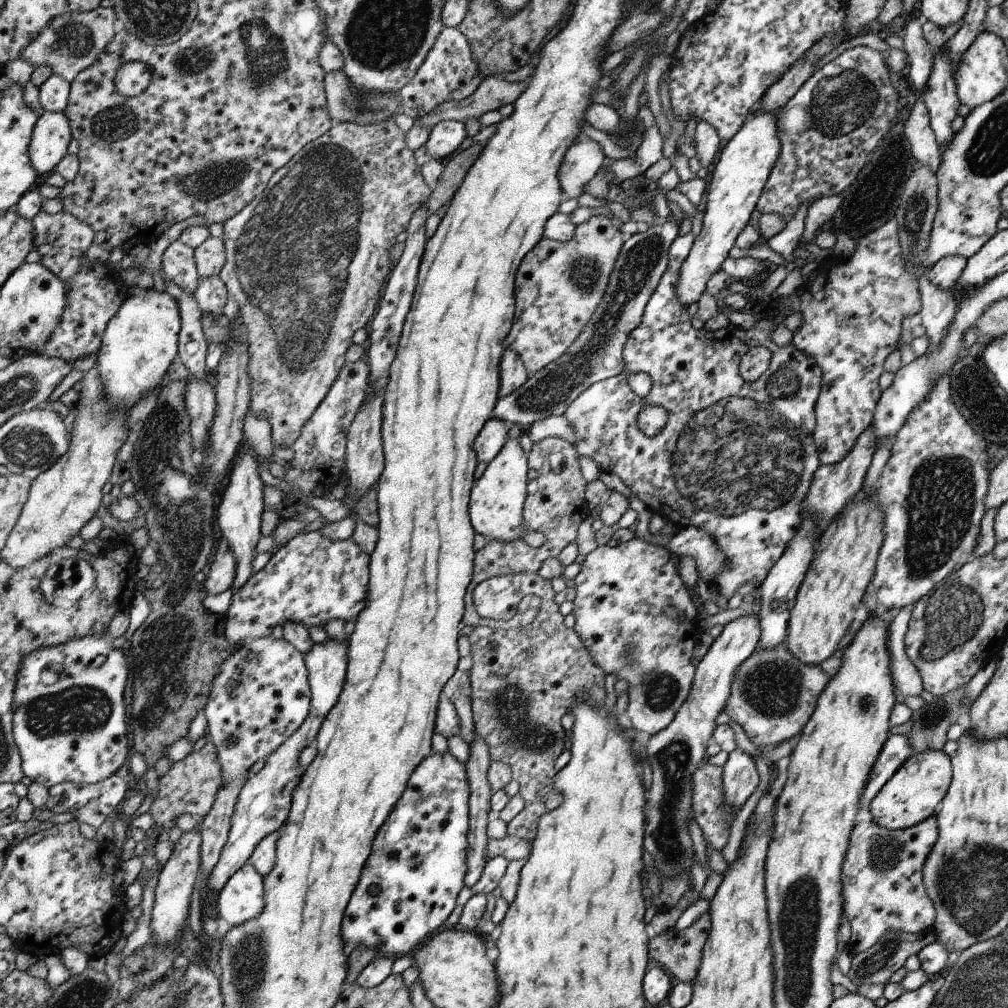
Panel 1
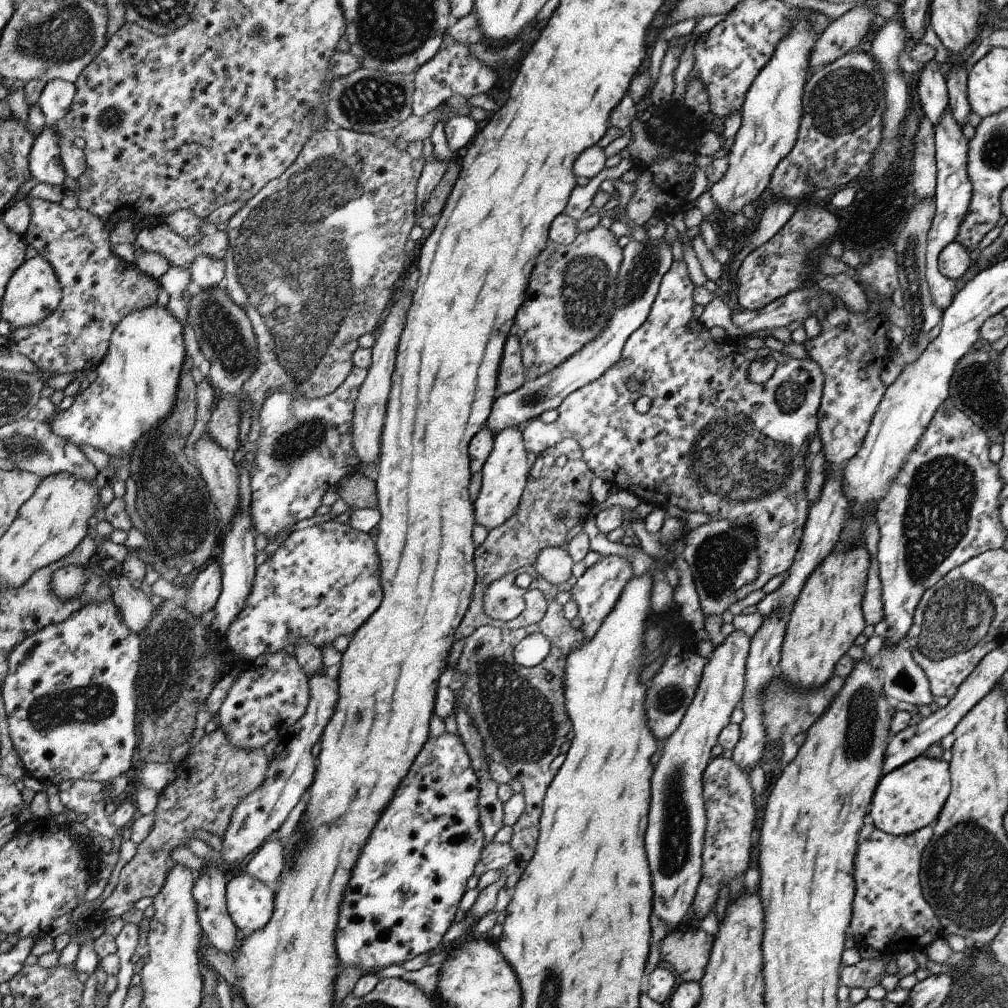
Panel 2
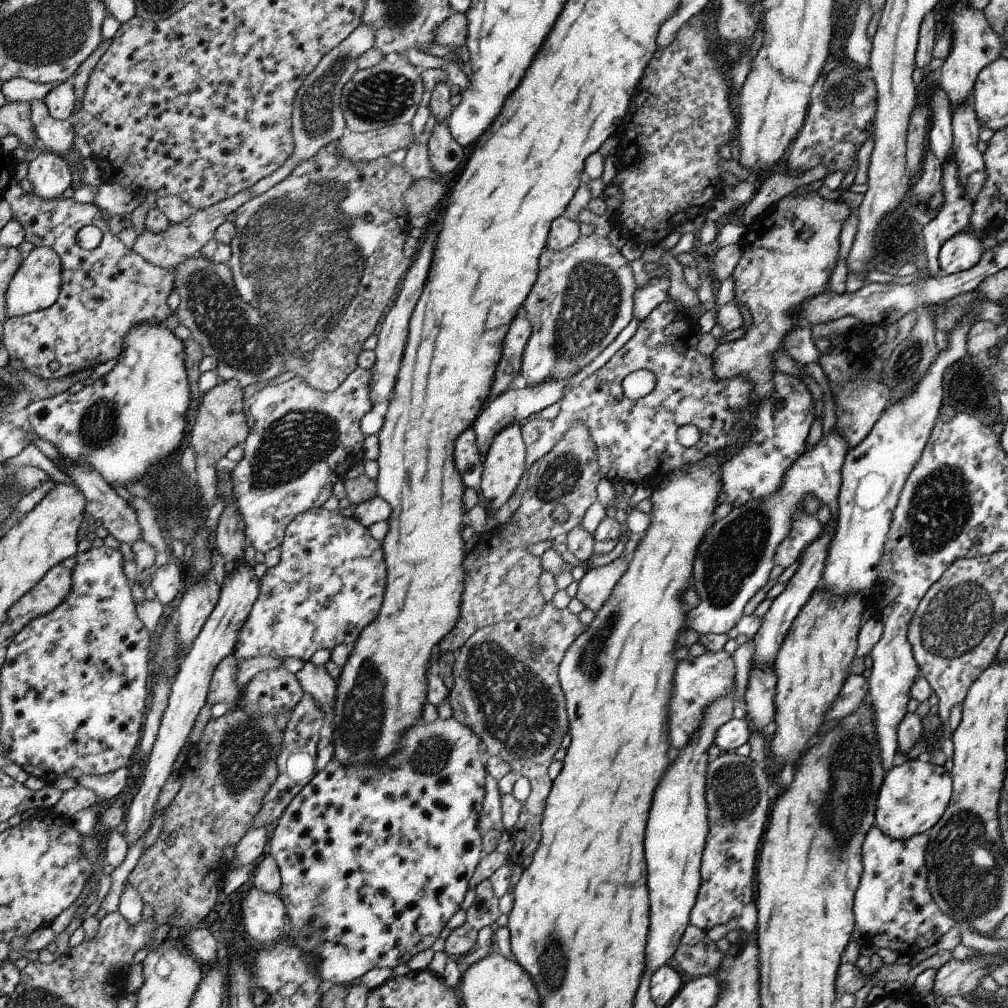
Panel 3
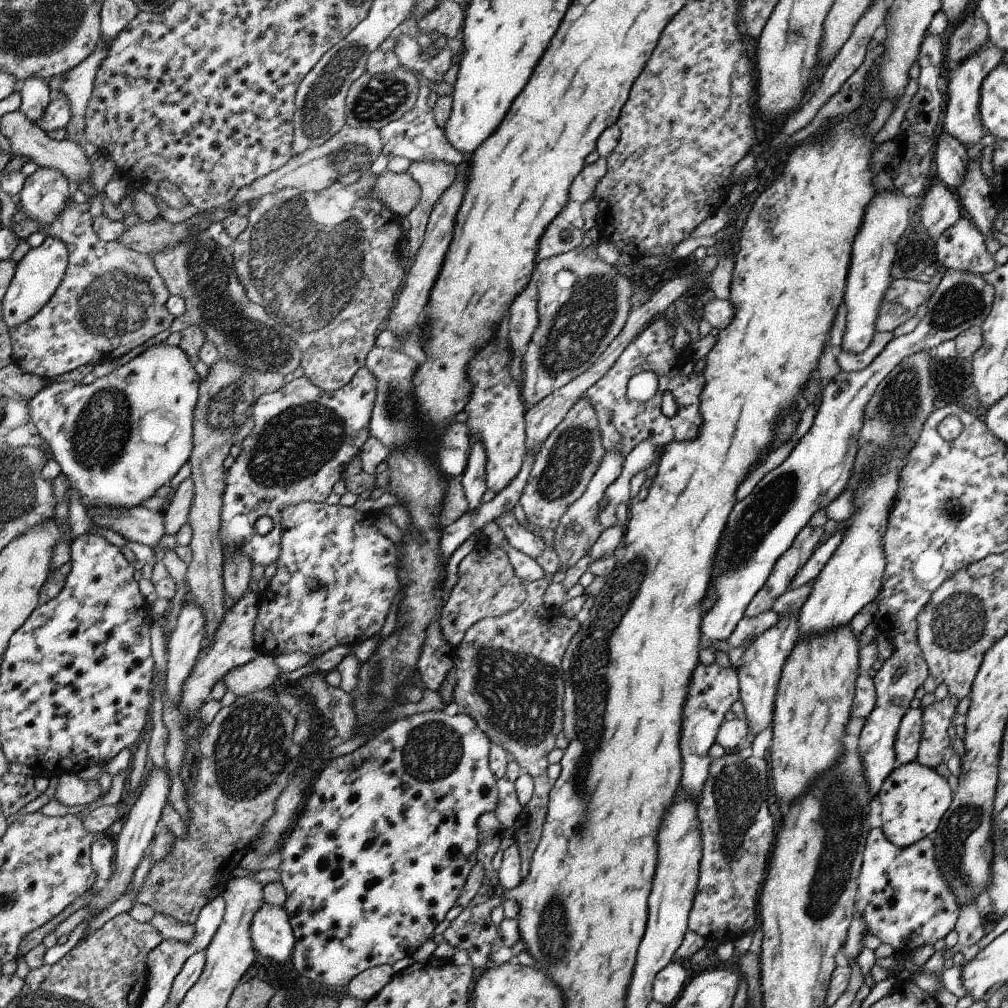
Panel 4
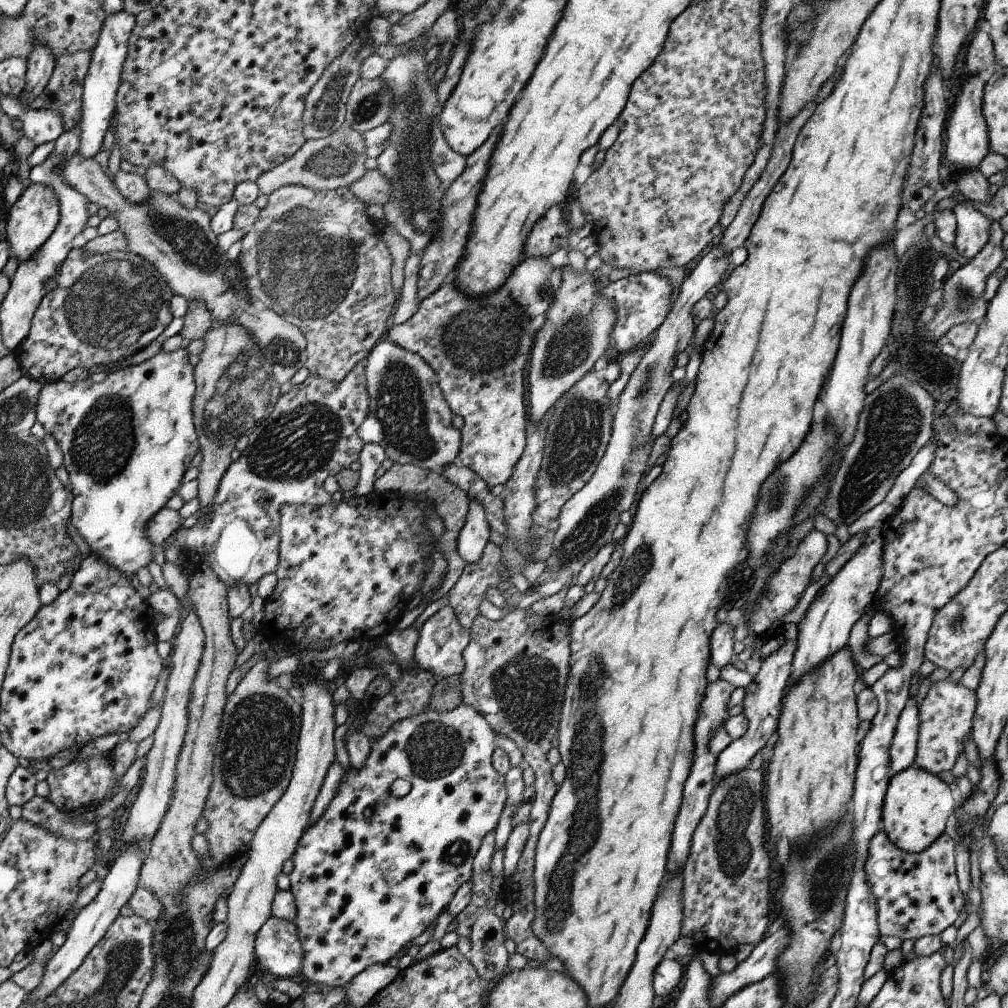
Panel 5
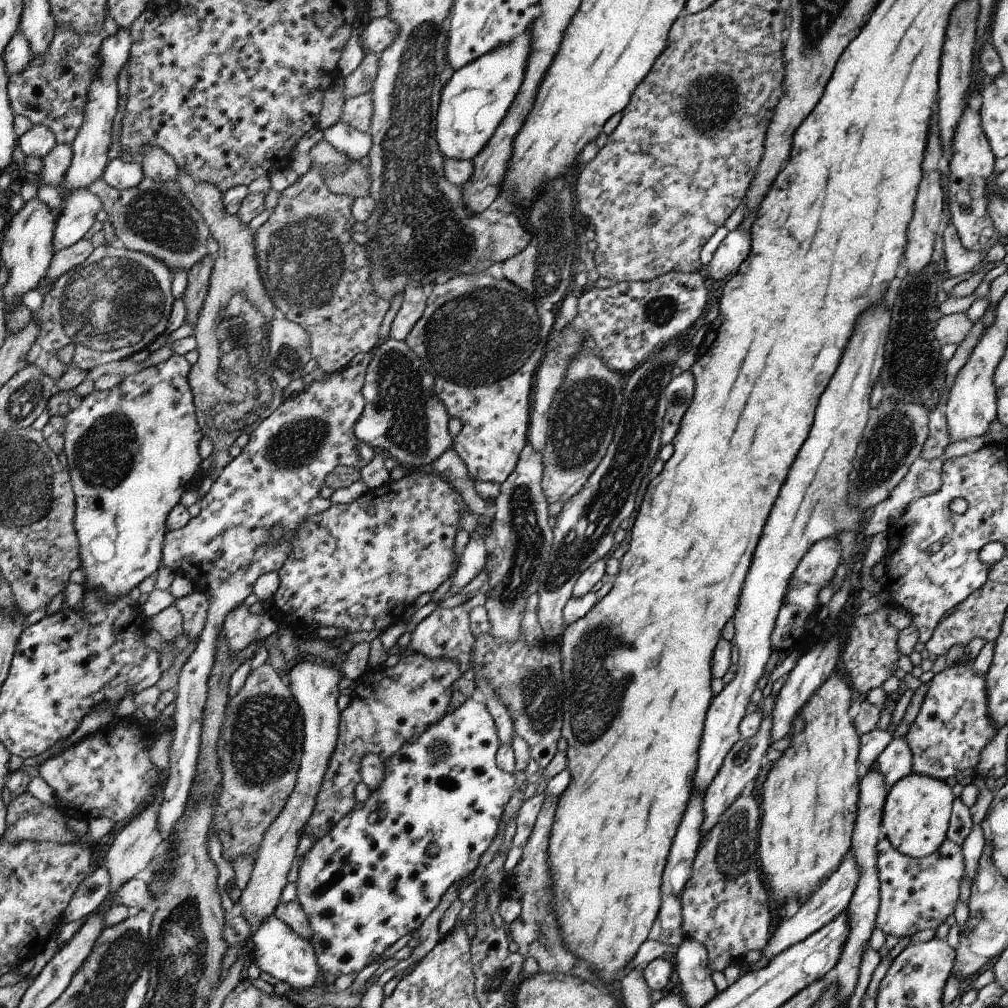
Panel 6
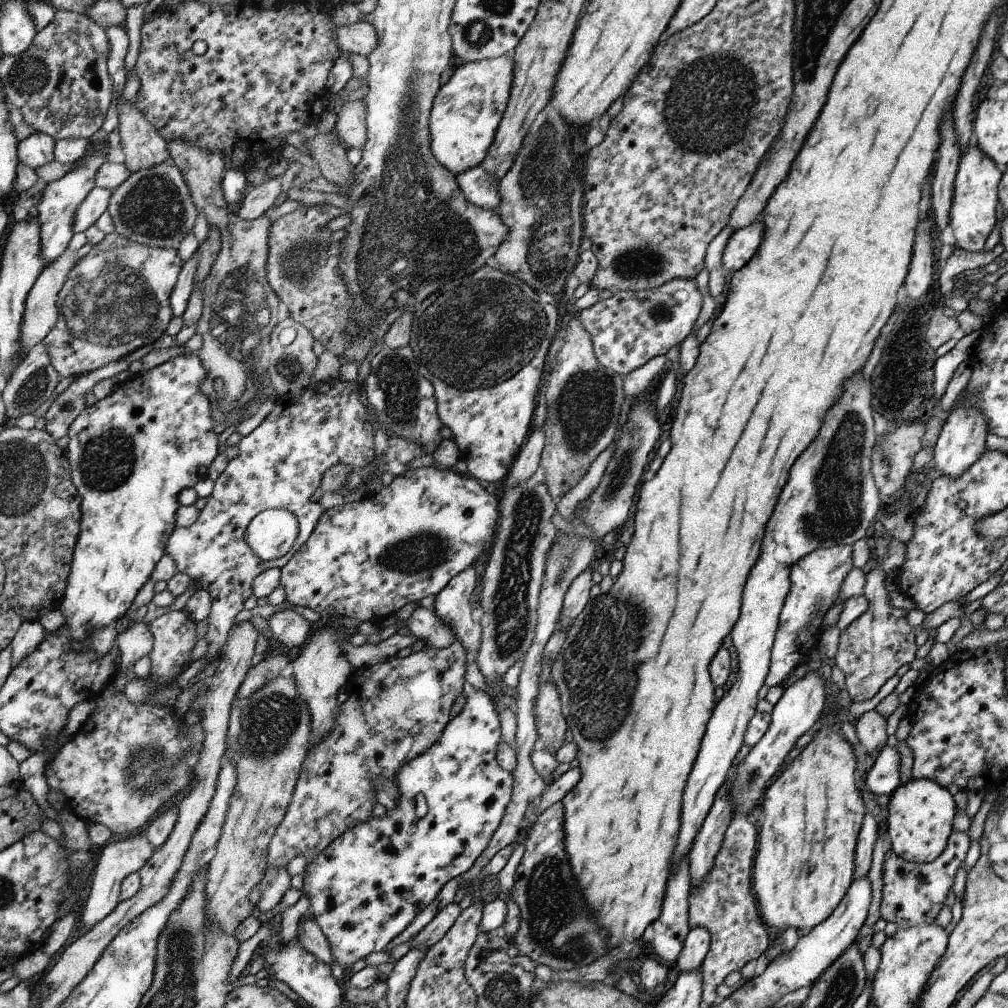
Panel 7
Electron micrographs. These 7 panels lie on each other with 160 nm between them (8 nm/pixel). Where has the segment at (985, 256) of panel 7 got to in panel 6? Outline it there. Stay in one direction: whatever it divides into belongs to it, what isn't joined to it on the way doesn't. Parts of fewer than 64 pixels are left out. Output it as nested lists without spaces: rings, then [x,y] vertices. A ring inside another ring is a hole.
[[[952,223],[944,230],[944,254],[946,255],[946,276],[957,277],[974,270],[982,263],[987,251],[971,252],[966,250],[959,241],[958,234]]]

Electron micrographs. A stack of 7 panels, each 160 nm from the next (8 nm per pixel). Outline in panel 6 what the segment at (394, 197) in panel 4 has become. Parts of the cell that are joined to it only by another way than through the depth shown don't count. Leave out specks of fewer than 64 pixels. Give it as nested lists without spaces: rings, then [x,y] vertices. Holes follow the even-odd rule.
[[[359,161],[348,162],[348,170],[344,174],[326,176],[324,182],[330,192],[352,198],[368,197],[371,186],[371,172]]]

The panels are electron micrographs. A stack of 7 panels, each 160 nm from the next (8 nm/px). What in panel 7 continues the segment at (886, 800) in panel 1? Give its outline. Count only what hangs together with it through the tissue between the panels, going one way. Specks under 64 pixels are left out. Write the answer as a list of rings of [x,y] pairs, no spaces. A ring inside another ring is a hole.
[[[910,779],[890,797],[887,826],[887,846],[906,862],[927,864],[934,862],[948,844],[957,815],[952,794],[936,782]]]

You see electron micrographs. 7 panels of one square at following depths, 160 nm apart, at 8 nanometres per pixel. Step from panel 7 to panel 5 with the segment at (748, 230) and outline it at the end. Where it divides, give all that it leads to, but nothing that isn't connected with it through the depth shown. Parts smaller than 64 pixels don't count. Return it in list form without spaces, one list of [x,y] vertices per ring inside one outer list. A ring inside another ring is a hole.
[[[716,244],[712,246],[712,250],[708,254],[704,254],[700,261],[697,262],[696,268],[692,270],[689,276],[686,276],[684,283],[680,286],[680,294],[678,299],[674,302],[672,310],[668,312],[666,320],[660,324],[656,330],[648,351],[642,358],[640,364],[636,366],[636,370],[632,372],[628,383],[625,385],[624,391],[620,392],[616,406],[614,406],[614,420],[612,422],[611,438],[609,444],[604,452],[604,456],[600,460],[596,471],[592,474],[589,482],[577,494],[574,494],[570,501],[561,509],[558,514],[560,524],[554,541],[552,544],[552,553],[550,558],[545,561],[546,568],[534,582],[536,592],[541,596],[550,597],[558,594],[560,590],[564,590],[566,586],[573,586],[578,574],[586,562],[590,562],[596,554],[602,550],[602,546],[613,542],[614,528],[620,522],[620,515],[628,511],[637,493],[638,483],[645,474],[648,474],[648,461],[652,452],[652,446],[655,440],[652,440],[652,430],[654,428],[655,419],[658,414],[659,406],[664,400],[666,393],[673,385],[672,372],[676,367],[677,356],[679,353],[684,352],[686,348],[692,344],[694,340],[694,333],[697,320],[693,318],[692,308],[696,305],[698,300],[701,300],[709,290],[721,282],[722,276],[725,274],[729,267],[730,254],[726,254],[722,250],[722,246]]]

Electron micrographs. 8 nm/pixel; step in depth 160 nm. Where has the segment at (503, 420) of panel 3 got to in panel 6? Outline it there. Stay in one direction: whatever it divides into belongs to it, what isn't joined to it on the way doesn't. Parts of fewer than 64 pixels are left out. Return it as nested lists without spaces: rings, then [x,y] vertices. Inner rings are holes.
[[[472,532],[470,542],[466,544],[466,548],[459,558],[458,570],[456,570],[448,595],[461,593],[462,588],[466,584],[470,584],[485,569],[487,557],[485,540],[480,537],[478,532]]]

